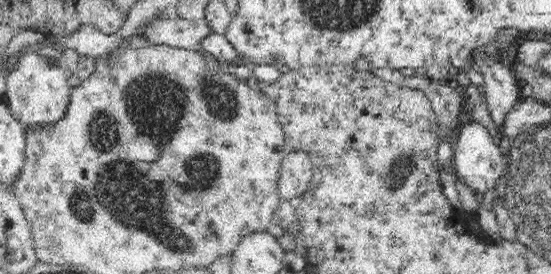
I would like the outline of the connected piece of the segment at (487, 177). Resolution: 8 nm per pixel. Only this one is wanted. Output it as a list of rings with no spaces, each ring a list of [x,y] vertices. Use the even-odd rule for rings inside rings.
[[[469,120],[464,124],[460,138],[453,145],[454,155],[451,172],[457,179],[460,179],[462,185],[466,185],[476,195],[488,195],[492,189],[495,189],[503,172],[505,160],[502,159],[501,149],[493,141],[482,125]]]

